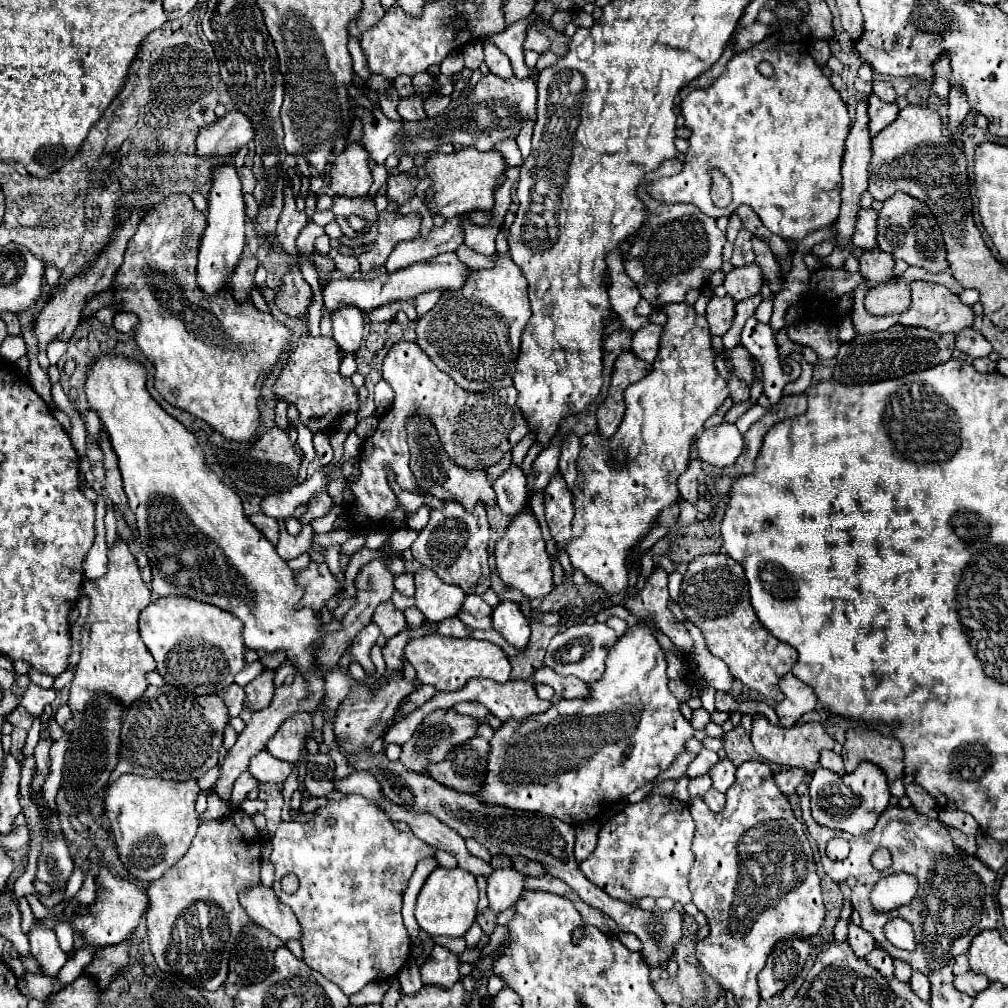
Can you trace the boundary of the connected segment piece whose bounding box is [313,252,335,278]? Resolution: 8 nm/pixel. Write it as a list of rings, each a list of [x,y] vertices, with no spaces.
[[[315,252],[315,256],[313,256],[313,262],[315,262],[315,266],[319,266],[319,276],[321,276],[321,278],[325,278],[325,276],[335,268],[335,264],[333,264],[331,258],[323,258],[323,256],[319,256],[317,252]]]

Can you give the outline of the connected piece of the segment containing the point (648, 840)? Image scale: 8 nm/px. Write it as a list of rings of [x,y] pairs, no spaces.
[[[649,794],[645,800],[637,804],[627,804],[611,822],[607,822],[599,830],[597,848],[585,862],[579,864],[579,868],[595,886],[605,890],[615,900],[635,904],[639,898],[645,898],[645,896],[651,896],[651,898],[667,896],[673,902],[681,902],[685,906],[691,902],[691,890],[689,890],[687,878],[695,862],[691,852],[693,832],[695,832],[695,824],[689,814],[689,806],[685,802],[679,802],[673,796]]]

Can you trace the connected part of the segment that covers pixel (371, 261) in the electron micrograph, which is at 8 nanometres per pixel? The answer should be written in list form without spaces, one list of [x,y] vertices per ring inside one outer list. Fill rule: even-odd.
[[[381,212],[379,214],[379,234],[375,238],[375,248],[371,252],[361,252],[359,254],[361,270],[367,272],[371,268],[383,266],[397,242],[411,240],[411,238],[419,236],[419,224],[421,224],[419,214],[401,216],[401,214]]]

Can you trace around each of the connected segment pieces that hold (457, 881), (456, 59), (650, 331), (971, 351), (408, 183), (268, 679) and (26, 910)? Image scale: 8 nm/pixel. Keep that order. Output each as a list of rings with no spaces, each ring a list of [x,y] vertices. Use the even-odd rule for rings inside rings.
[[[435,868],[429,878],[425,880],[419,896],[417,896],[417,908],[415,918],[421,930],[425,930],[429,936],[441,936],[447,934],[451,938],[465,936],[465,932],[475,922],[475,908],[477,908],[477,882],[473,874],[467,874],[461,868],[447,870],[447,868]]]
[[[451,52],[443,62],[441,62],[441,74],[451,76],[455,72],[463,70],[463,52]]]
[[[647,324],[645,328],[641,328],[641,330],[637,330],[633,334],[631,352],[635,352],[645,362],[653,362],[657,358],[661,334],[663,334],[663,326],[661,324]]]
[[[967,326],[967,328],[963,328],[961,332],[957,332],[957,336],[955,336],[955,346],[957,346],[963,354],[967,354],[967,356],[971,356],[971,358],[987,356],[987,354],[993,350],[991,344],[989,344],[989,340],[987,340],[979,330],[975,330],[973,326]]]
[[[401,172],[401,174],[389,174],[387,178],[387,200],[395,202],[397,206],[403,206],[407,200],[411,200],[415,196],[415,188],[419,184],[419,176],[411,176],[409,172]]]
[[[265,670],[245,686],[245,694],[247,694],[245,706],[249,706],[251,710],[259,710],[267,706],[267,702],[273,696],[273,676],[275,676],[273,670]]]
[[[25,897],[18,899],[18,906],[21,913],[21,928],[25,933],[27,933],[30,927],[33,924],[38,923],[39,920],[36,919],[33,915],[31,908]]]

